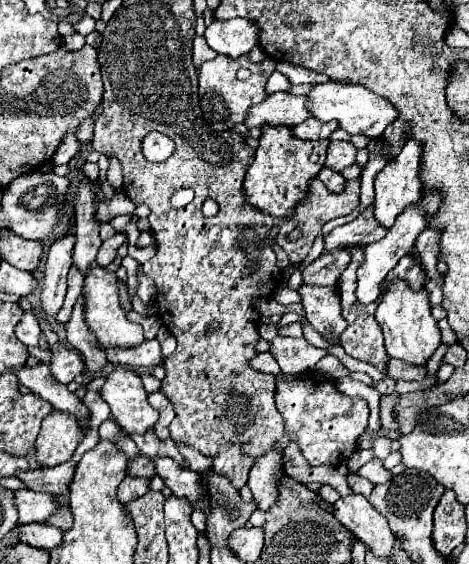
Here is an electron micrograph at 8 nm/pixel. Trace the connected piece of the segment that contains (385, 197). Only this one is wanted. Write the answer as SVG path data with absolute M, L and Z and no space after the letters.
M410 139L406 141L402 153L388 161L386 167L376 175L374 179L374 193L376 193L376 199L374 199L374 217L378 219L378 223L382 227L392 227L392 223L396 221L396 217L400 213L404 213L406 207L410 205L416 205L422 197L422 183L420 183L420 145Z

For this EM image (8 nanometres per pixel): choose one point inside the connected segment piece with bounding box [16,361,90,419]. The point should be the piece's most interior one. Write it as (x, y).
(38, 379)

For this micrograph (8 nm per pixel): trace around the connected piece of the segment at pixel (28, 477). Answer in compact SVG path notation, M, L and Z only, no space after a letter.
M66 461L56 467L38 467L38 469L30 469L30 471L16 471L14 477L18 477L32 491L56 495L56 491L68 491L68 483L72 481L72 471L74 471L74 463Z

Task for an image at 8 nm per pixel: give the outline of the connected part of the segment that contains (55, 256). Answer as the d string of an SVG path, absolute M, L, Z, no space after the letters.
M74 225L70 231L54 241L48 251L46 259L46 271L44 271L44 285L42 285L42 311L48 317L56 317L64 297L66 297L66 275L72 267L72 251L74 251L76 235L74 235Z

